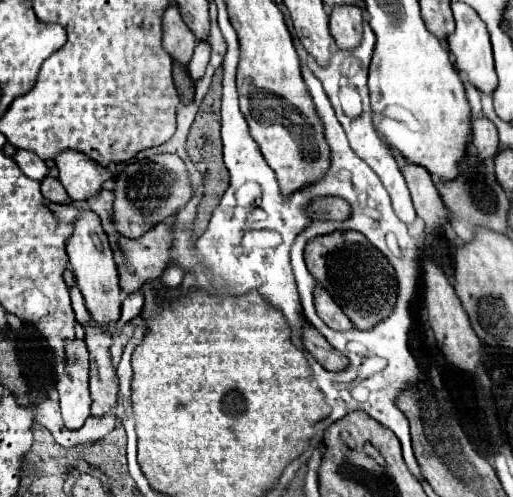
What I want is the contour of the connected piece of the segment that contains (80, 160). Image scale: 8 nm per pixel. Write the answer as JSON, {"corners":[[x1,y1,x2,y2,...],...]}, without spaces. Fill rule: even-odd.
{"corners":[[72,150,70,152,62,152,56,158,56,164,58,164,58,172,60,172,60,182,62,182,62,186,66,188,68,196,72,200,90,200,90,196,98,196,98,192,102,190,102,184,112,178,108,168,102,168,100,164,96,164,88,156,72,152]]}

